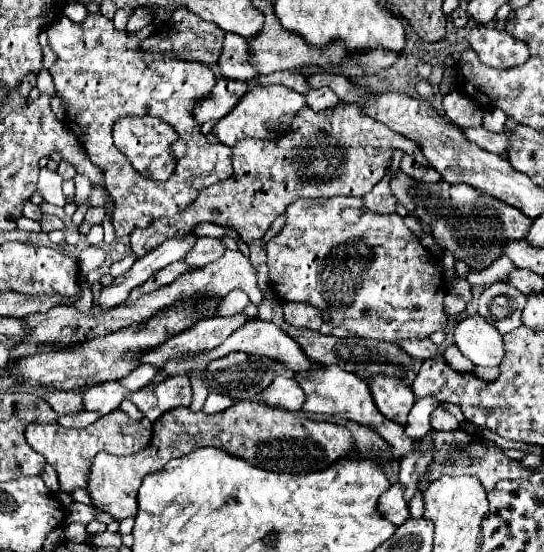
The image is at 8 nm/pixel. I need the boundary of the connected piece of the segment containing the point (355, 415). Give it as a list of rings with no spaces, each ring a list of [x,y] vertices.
[[[318,365],[316,369],[312,369],[312,373],[308,373],[308,377],[296,377],[296,383],[304,389],[306,393],[306,401],[302,405],[302,411],[310,411],[310,413],[326,413],[326,415],[338,415],[342,419],[350,419],[362,425],[372,427],[374,431],[378,431],[378,435],[382,435],[388,445],[392,447],[392,453],[396,459],[404,457],[406,453],[410,453],[412,447],[412,439],[404,433],[404,427],[388,421],[374,405],[374,399],[368,391],[368,385],[364,379],[360,379],[356,373],[348,373],[336,365]]]

